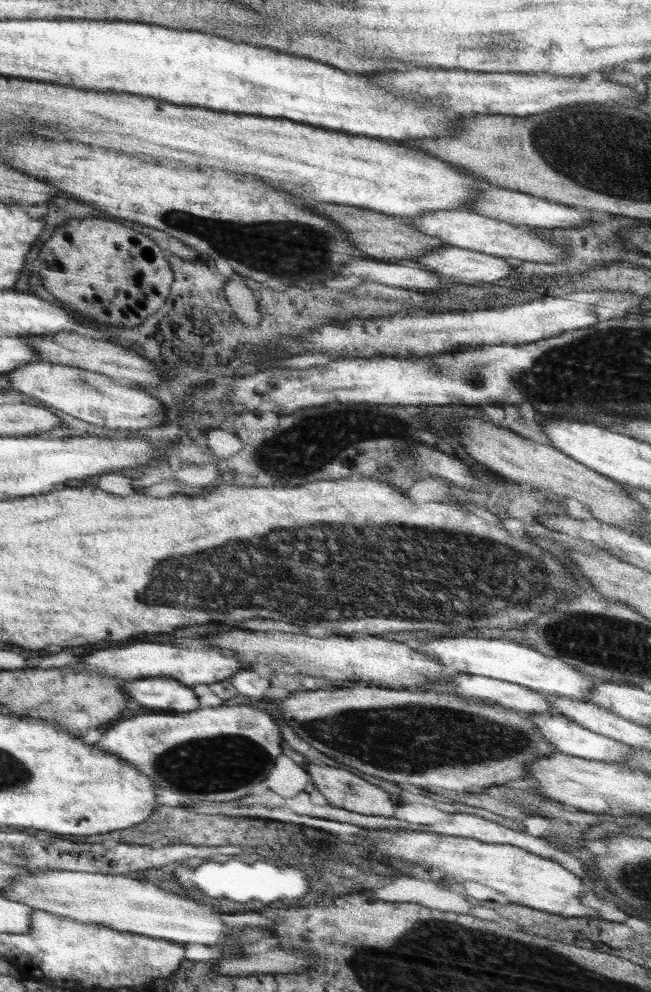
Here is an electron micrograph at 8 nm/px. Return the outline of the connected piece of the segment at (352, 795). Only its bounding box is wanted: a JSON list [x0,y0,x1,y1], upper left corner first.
[304,764,402,817]

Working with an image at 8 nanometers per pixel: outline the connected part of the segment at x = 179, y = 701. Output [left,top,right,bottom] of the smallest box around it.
[124,677,200,712]

